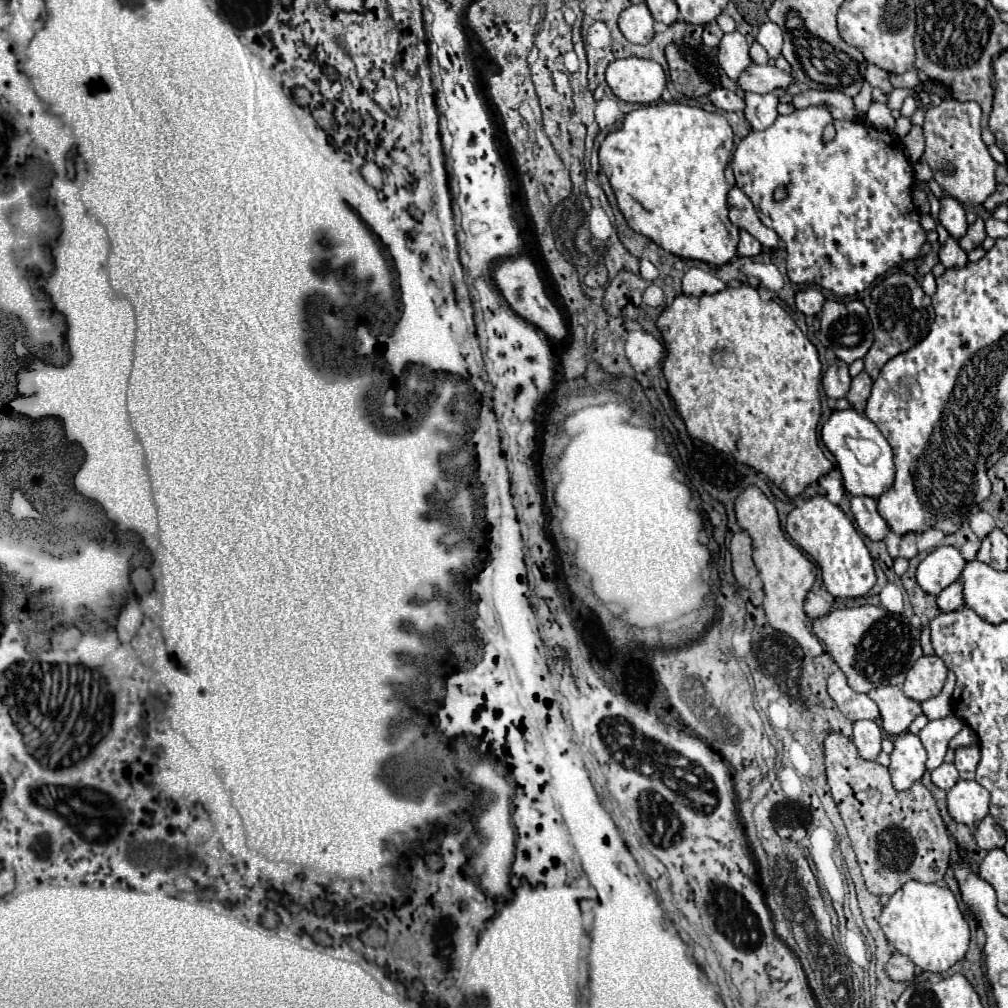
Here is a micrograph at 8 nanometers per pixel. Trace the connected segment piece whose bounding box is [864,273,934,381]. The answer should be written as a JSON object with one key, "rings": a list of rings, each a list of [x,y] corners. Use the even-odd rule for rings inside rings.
{"rings":[[[892,273],[872,289],[872,305],[868,311],[876,339],[868,355],[864,357],[864,363],[866,373],[872,377],[872,381],[876,381],[880,369],[886,365],[888,359],[912,349],[928,335],[930,325],[934,323],[934,309],[930,305],[930,297],[922,291],[922,287],[914,277],[906,273]]]}

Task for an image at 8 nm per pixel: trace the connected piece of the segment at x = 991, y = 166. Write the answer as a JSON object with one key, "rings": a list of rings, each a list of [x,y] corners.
{"rings":[[[944,99],[938,107],[930,107],[926,111],[924,117],[924,141],[926,141],[926,149],[922,159],[930,165],[934,181],[954,199],[958,199],[964,205],[982,205],[996,189],[996,167],[998,163],[990,157],[988,147],[984,145],[984,141],[980,139],[980,117],[982,117],[982,109],[978,103],[974,101],[956,101],[956,99]]]}

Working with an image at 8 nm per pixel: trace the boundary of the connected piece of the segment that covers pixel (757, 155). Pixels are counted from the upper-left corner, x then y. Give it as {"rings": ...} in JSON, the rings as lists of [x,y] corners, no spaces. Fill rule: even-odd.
{"rings":[[[806,107],[806,109],[800,109],[800,111],[794,111],[792,115],[780,115],[774,125],[770,125],[768,129],[764,131],[750,131],[736,147],[736,153],[732,157],[732,163],[730,163],[732,171],[734,171],[734,177],[736,177],[736,187],[740,187],[748,197],[750,201],[754,203],[756,211],[758,213],[766,213],[770,215],[772,219],[772,229],[780,235],[780,239],[786,243],[786,251],[788,251],[788,259],[786,259],[786,265],[788,265],[788,277],[792,283],[798,283],[798,285],[820,285],[828,291],[832,291],[834,295],[838,297],[854,297],[858,293],[862,293],[864,289],[868,289],[876,277],[884,275],[888,269],[908,261],[908,259],[916,259],[918,253],[920,253],[920,247],[924,245],[926,241],[926,231],[922,229],[920,225],[920,215],[918,211],[914,209],[912,205],[912,185],[914,185],[914,171],[912,171],[912,165],[910,161],[906,159],[904,151],[902,151],[902,143],[898,137],[886,133],[886,131],[878,131],[874,129],[872,125],[856,125],[852,121],[836,121],[832,119],[830,111],[826,111],[826,107]],[[832,123],[836,127],[836,137],[828,143],[822,141],[822,131],[824,127]],[[776,187],[786,187],[786,193],[788,197],[782,199],[782,201],[774,201],[774,189]]]}

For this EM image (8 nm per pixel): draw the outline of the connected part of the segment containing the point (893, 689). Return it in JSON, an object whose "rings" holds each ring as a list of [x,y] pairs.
{"rings":[[[896,685],[876,687],[868,693],[868,697],[878,705],[882,717],[882,729],[888,735],[900,735],[908,731],[910,723],[922,713],[920,703],[908,699],[904,691]]]}

